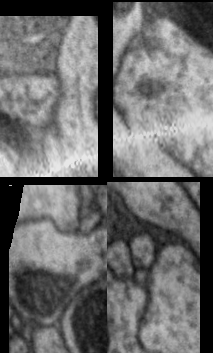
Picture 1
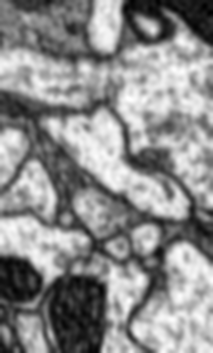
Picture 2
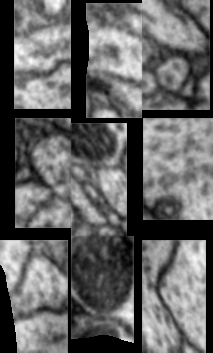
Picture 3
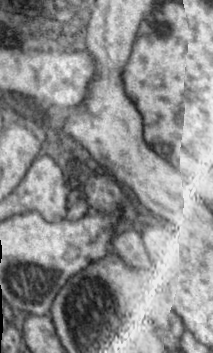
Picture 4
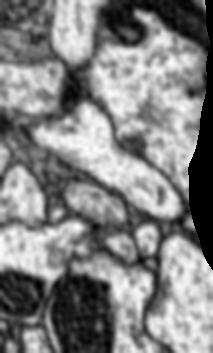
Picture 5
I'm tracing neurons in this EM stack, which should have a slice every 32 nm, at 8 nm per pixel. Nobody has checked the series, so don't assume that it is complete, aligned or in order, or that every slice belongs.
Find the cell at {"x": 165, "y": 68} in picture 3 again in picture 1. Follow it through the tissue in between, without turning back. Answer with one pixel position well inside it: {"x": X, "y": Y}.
{"x": 143, "y": 249}

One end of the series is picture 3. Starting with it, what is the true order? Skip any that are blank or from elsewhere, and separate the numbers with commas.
3, 2, 5, 4, 1

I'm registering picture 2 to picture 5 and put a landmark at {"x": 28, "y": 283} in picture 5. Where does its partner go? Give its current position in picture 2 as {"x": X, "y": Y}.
{"x": 30, "y": 272}

